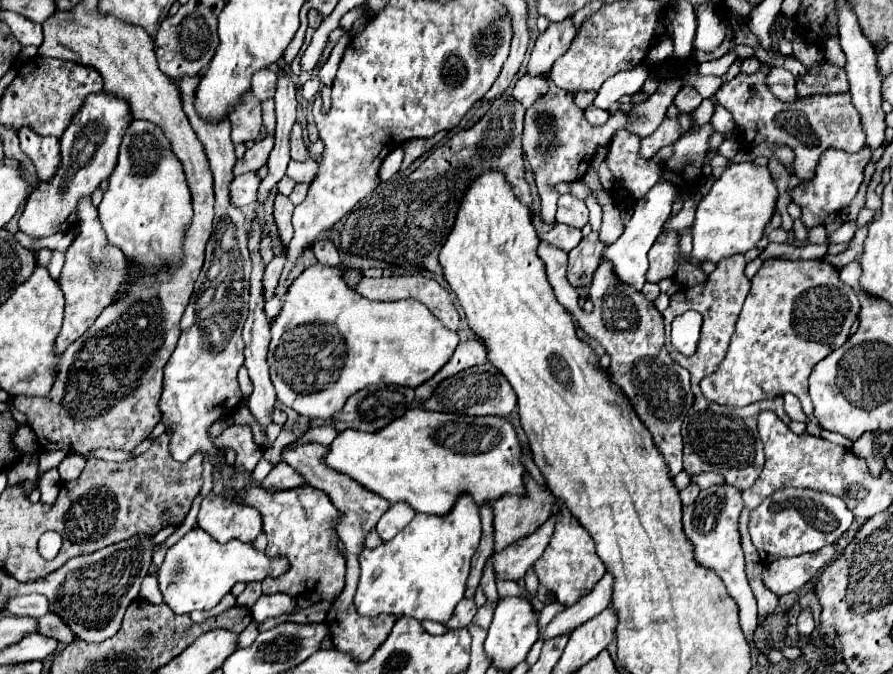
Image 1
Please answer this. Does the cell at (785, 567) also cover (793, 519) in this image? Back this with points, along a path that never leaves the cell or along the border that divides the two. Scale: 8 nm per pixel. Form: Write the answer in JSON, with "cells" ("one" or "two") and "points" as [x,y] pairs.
{"cells":"two","points":[[763,565],[780,560],[780,558],[791,558],[807,553],[816,553],[826,546],[835,544]]}

